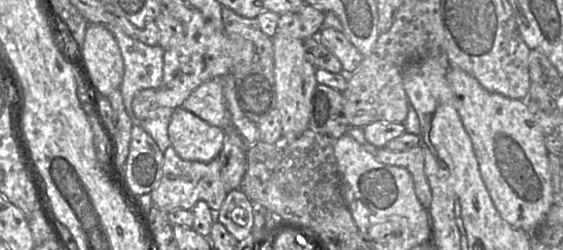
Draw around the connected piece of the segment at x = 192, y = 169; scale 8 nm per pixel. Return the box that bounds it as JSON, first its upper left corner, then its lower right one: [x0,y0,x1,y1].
[150,146,228,212]

